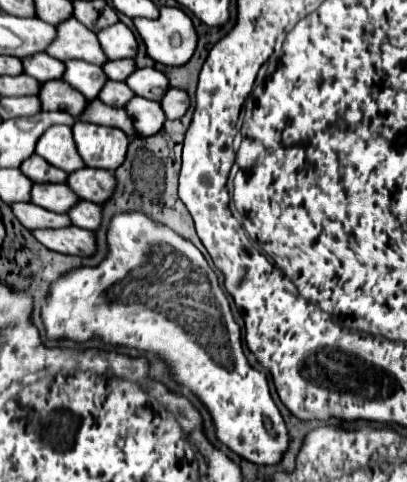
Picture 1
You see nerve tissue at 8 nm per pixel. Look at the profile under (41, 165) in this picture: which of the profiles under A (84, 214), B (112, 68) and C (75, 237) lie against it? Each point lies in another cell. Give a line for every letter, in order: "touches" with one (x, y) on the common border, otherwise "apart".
A: apart
B: apart
C: apart

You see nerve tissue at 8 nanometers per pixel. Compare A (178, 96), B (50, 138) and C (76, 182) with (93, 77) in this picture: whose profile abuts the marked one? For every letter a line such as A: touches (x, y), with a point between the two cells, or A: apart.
A: apart
B: apart
C: apart

